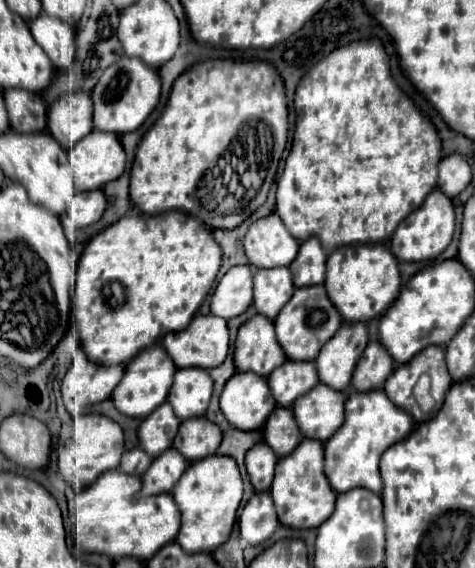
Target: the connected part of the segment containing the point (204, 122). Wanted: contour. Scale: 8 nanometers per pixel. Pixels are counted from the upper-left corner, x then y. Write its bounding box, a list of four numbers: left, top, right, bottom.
[131,59,289,225]

